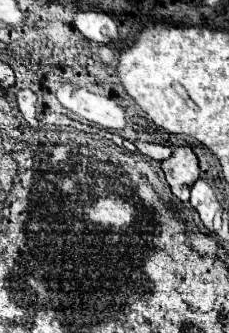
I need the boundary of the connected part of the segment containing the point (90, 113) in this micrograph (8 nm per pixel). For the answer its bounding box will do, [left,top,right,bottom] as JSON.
[56,84,126,130]

